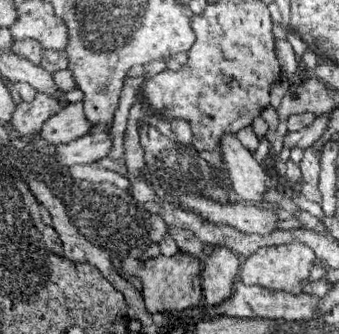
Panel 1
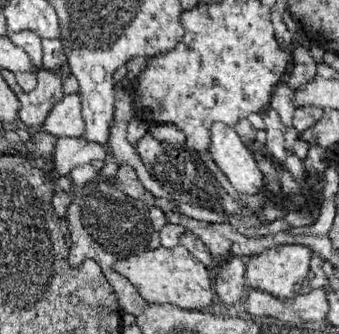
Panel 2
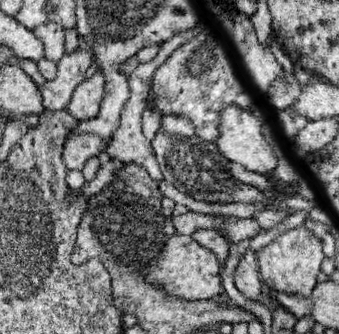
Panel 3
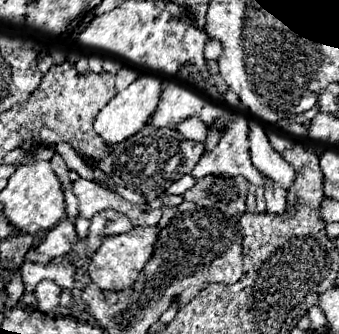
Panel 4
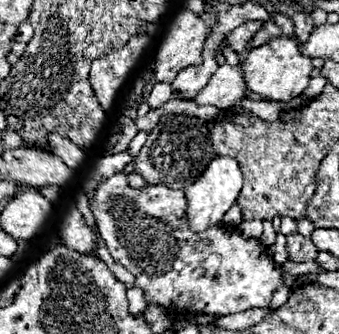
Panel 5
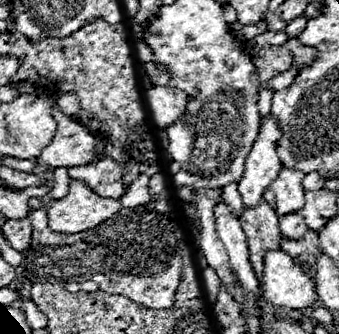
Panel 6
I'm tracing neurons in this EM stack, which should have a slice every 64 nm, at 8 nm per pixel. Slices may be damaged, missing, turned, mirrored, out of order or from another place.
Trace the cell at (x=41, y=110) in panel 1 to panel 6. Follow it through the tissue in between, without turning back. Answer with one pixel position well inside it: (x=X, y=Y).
(x=288, y=189)

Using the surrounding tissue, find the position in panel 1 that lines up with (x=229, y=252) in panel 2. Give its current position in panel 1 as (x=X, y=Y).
(x=228, y=251)

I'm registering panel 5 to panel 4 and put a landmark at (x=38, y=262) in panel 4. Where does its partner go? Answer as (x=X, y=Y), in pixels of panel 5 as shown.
(x=247, y=15)

